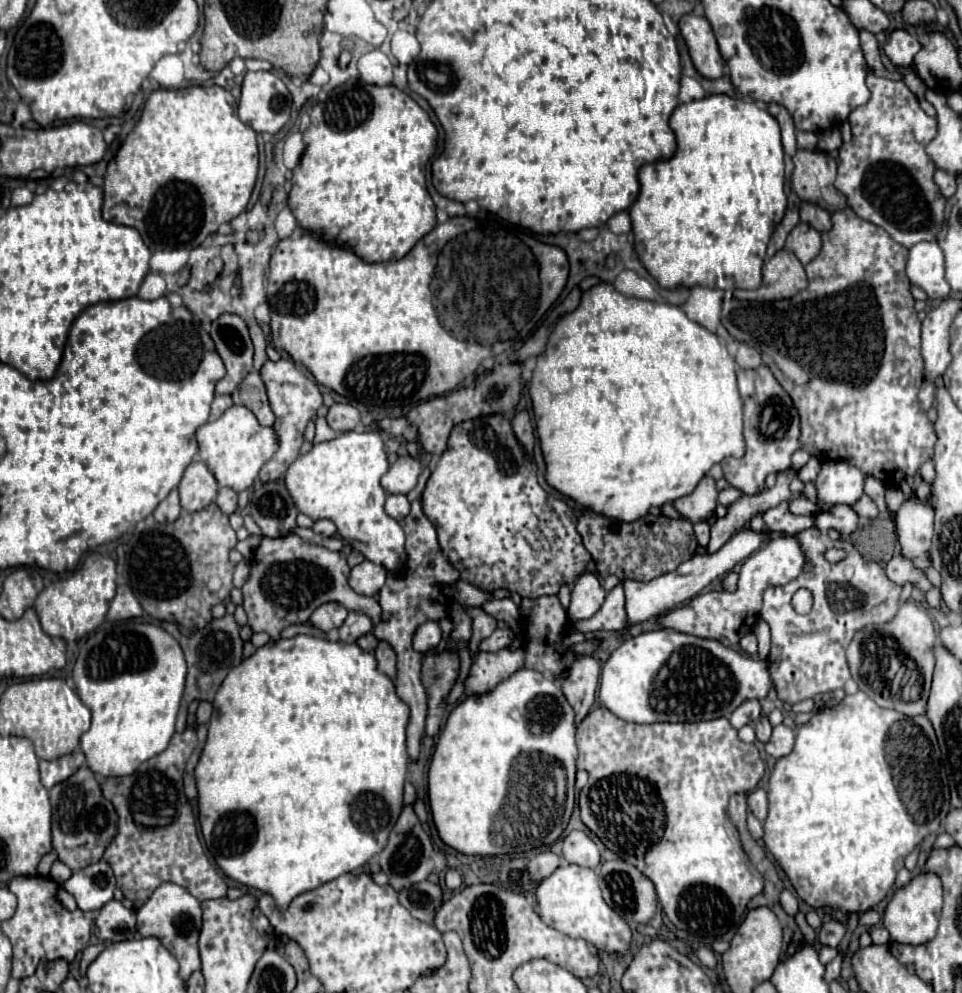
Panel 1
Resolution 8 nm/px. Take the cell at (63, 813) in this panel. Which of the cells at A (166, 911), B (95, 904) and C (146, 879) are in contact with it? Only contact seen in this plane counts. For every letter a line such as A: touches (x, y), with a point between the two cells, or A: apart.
A: apart
B: touches (88, 865)
C: touches (115, 813)

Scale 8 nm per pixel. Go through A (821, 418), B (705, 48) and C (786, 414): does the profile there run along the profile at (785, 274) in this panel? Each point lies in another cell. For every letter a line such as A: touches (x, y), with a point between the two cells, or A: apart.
A: touches (780, 299)
B: apart
C: apart

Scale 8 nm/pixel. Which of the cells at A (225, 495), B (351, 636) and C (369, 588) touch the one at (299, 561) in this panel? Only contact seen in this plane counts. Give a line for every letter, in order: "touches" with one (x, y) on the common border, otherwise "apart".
A: apart
B: touches (364, 614)
C: touches (355, 590)

